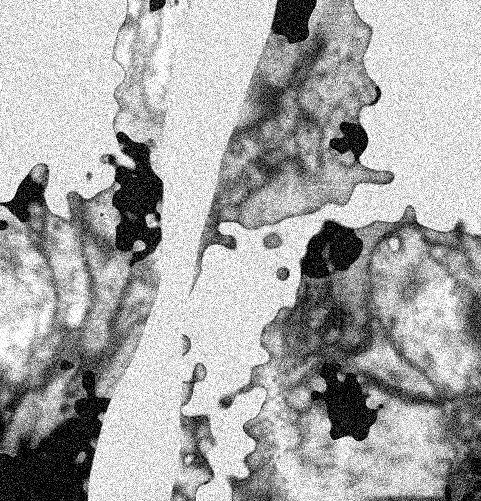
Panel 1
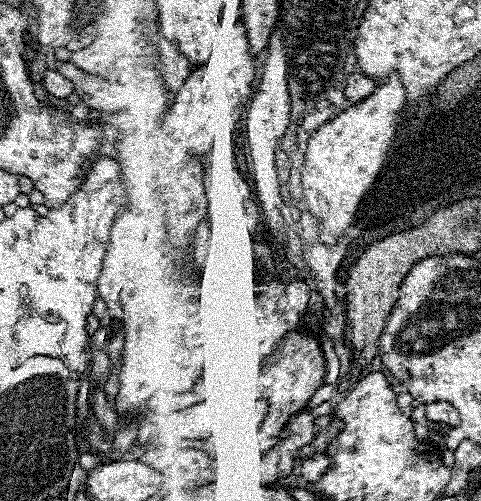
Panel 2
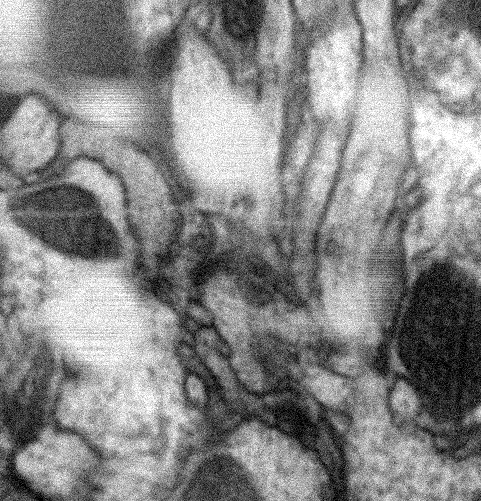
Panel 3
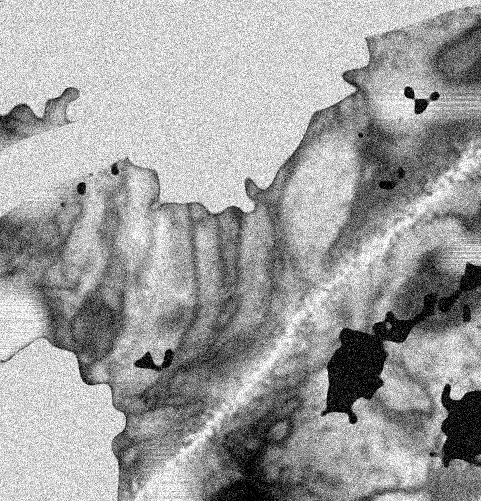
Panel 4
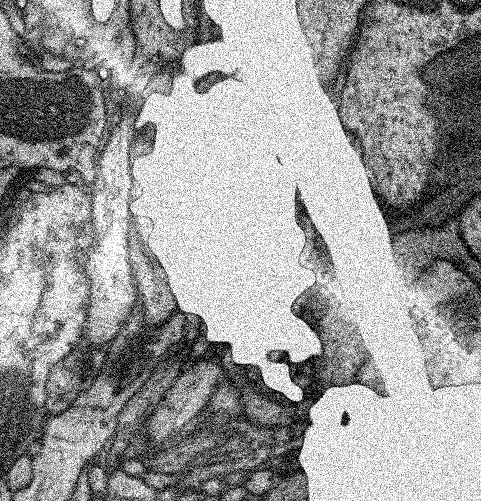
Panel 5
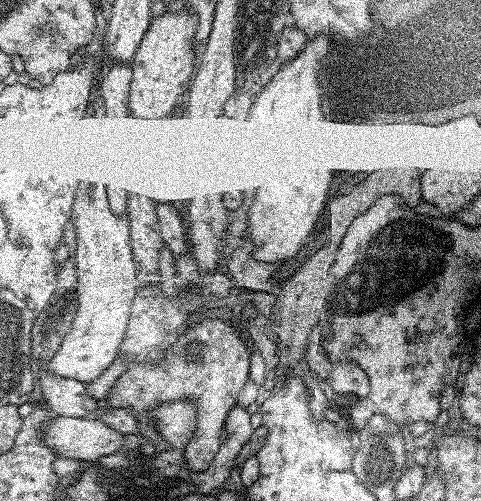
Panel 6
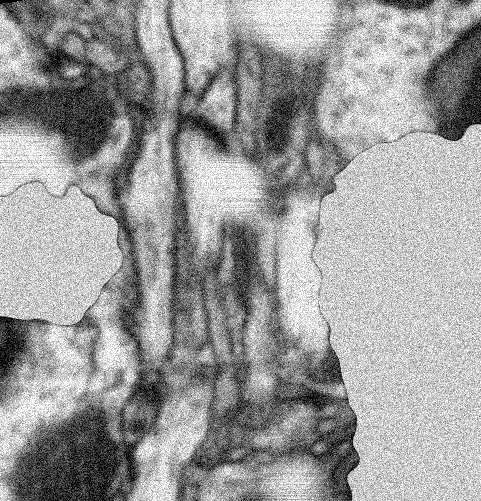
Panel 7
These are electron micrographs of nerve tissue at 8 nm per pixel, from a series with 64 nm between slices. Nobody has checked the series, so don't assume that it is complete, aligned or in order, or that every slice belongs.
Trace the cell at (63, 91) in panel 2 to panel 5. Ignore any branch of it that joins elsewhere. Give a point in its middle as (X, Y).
(54, 41)

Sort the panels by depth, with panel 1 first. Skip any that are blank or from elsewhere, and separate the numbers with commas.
1, 5, 7, 4, 3, 6, 2

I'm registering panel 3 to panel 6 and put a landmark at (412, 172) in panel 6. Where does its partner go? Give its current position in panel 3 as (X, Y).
(69, 139)

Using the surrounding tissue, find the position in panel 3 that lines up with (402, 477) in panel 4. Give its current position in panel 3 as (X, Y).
(74, 414)

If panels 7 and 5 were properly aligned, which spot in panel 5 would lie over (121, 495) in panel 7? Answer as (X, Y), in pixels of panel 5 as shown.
(29, 459)

